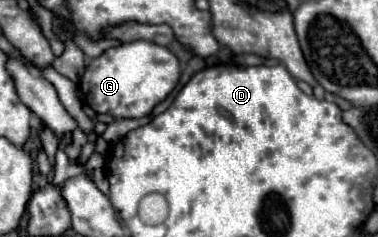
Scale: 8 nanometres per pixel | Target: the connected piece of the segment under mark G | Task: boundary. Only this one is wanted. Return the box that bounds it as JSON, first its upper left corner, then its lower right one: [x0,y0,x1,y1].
[79,41,179,119]

